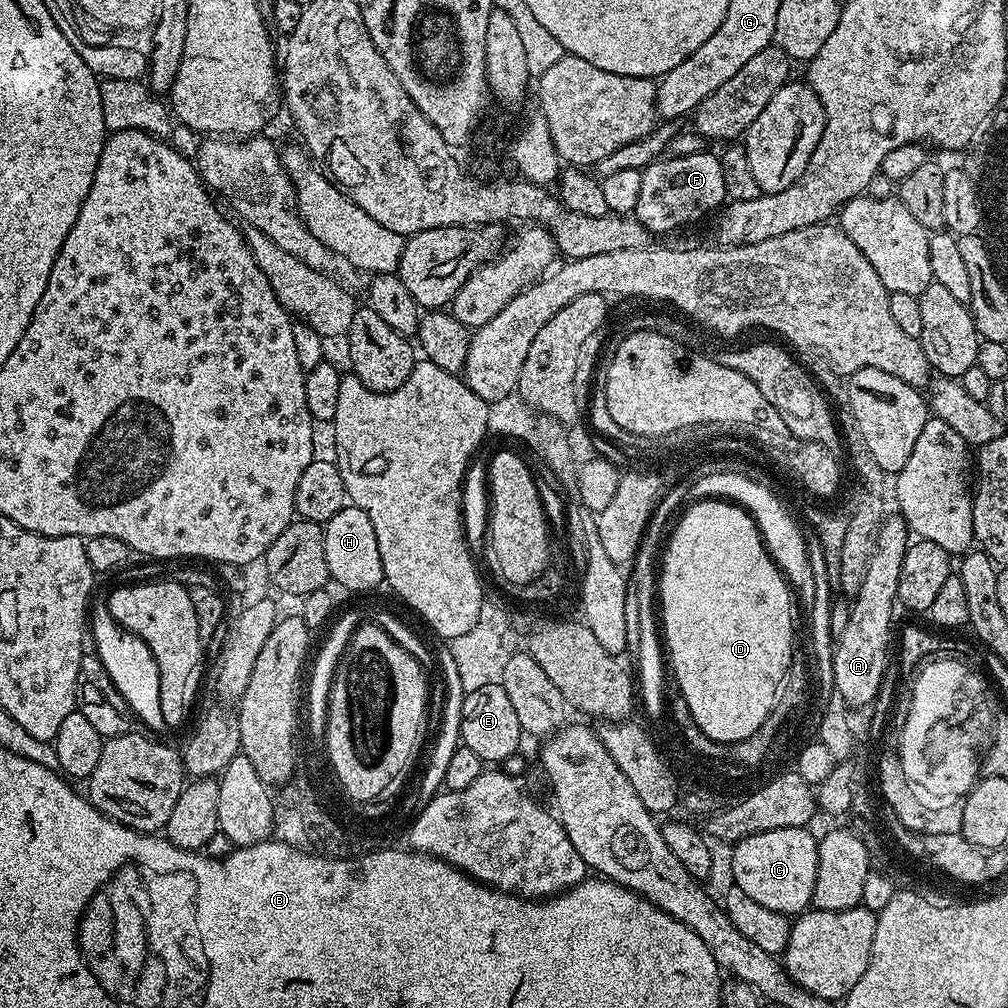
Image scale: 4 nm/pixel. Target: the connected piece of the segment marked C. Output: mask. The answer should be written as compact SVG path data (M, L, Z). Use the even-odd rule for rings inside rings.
M807 827L766 830L735 841L731 883L766 910L778 910L789 918L799 916L812 903L818 874L818 840L808 831Z

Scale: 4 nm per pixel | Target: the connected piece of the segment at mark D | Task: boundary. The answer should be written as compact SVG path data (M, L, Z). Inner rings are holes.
M723 498L698 500L689 503L683 509L683 514L684 517L680 521L679 519L675 521L667 537L666 547L662 552L662 567L658 572L658 608L661 613L664 611L662 636L666 641L671 671L676 671L676 680L680 683L679 695L686 698L686 706L690 706L690 714L694 722L710 739L717 740L719 744L732 744L740 736L748 736L748 732L755 730L756 724L764 720L764 712L768 712L772 704L772 688L776 688L780 680L780 672L784 672L784 660L788 660L788 635L782 631L782 626L786 622L786 602L790 599L790 585L785 580L784 573L777 568L772 557L769 556L768 549L760 538L760 531L756 529L755 520L740 505Z

